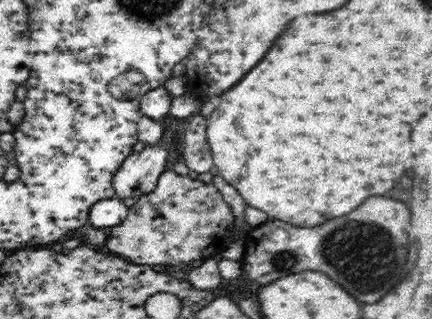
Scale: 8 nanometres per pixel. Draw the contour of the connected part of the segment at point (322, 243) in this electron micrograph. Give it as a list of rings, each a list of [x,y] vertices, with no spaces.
[[[370,197],[356,211],[318,227],[292,227],[282,221],[251,225],[244,236],[243,271],[258,285],[300,271],[322,271],[362,303],[376,303],[404,277],[410,209],[394,199]]]

